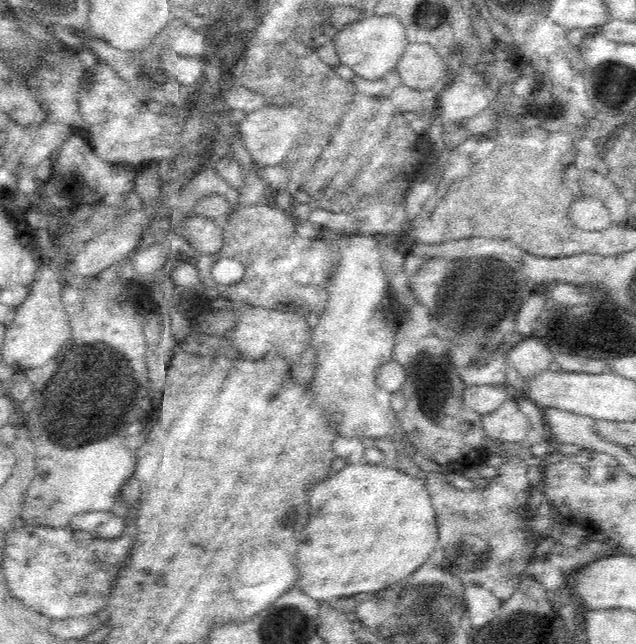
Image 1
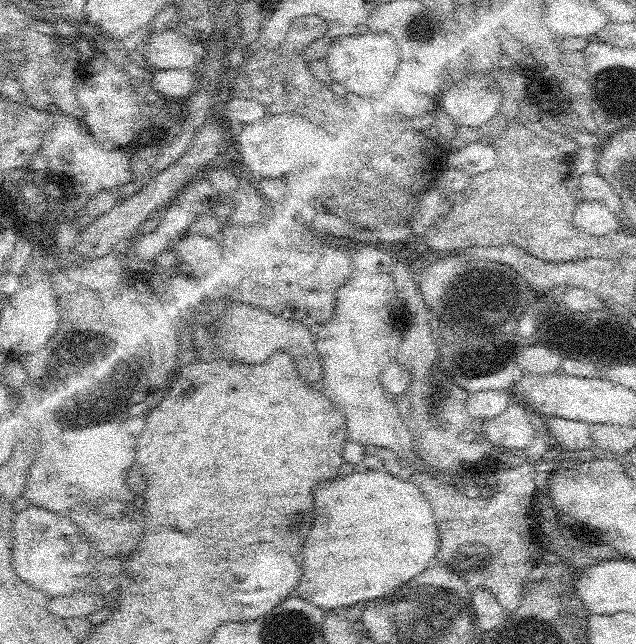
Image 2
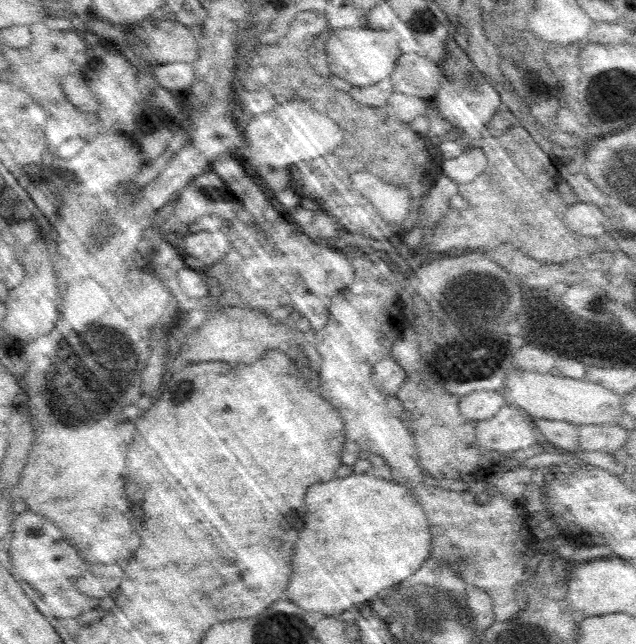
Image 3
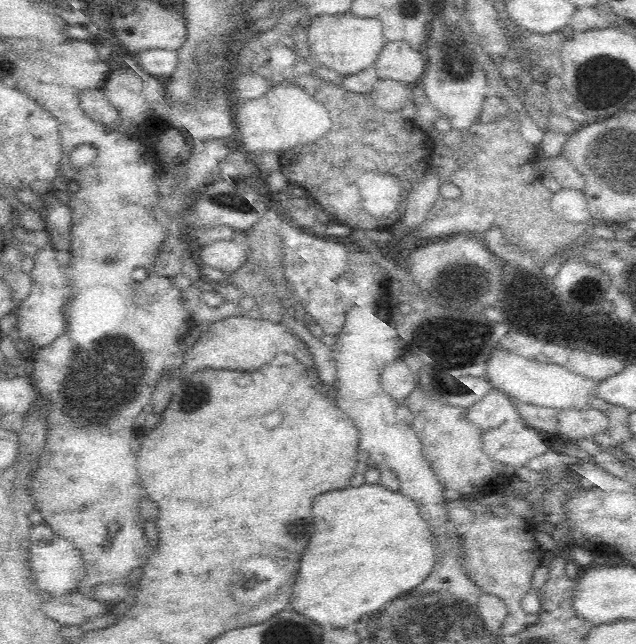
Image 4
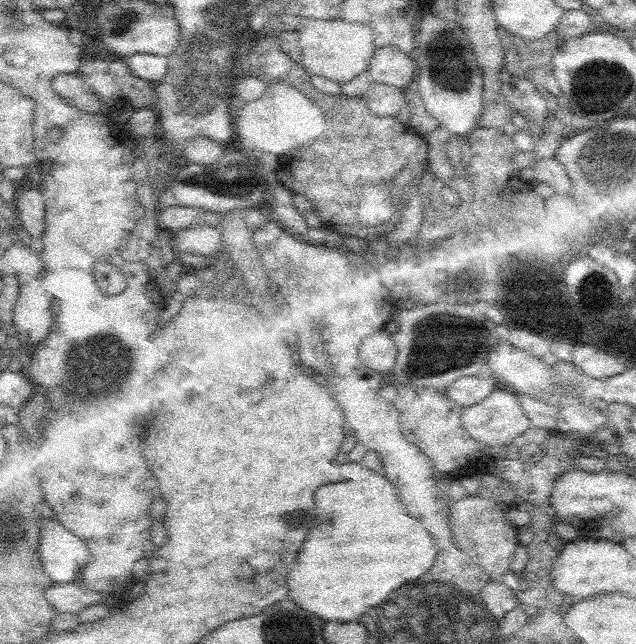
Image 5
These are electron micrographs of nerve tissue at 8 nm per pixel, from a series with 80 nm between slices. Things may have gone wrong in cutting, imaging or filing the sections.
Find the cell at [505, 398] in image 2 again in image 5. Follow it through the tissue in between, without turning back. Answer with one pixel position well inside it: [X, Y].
[466, 391]

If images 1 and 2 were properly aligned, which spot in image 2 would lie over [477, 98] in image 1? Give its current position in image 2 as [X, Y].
[482, 106]

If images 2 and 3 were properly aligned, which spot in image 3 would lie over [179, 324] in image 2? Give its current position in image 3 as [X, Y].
[176, 331]

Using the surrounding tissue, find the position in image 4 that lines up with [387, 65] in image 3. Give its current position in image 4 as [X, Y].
[375, 54]

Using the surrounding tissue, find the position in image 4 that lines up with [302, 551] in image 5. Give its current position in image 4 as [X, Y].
[297, 558]

